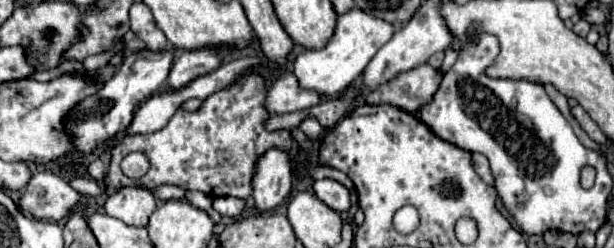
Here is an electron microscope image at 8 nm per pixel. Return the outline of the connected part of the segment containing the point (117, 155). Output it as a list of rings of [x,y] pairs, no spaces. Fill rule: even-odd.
[[[258,73],[242,75],[236,83],[230,87],[210,95],[204,99],[204,105],[200,111],[190,113],[184,109],[178,109],[170,121],[148,135],[142,137],[124,137],[118,147],[112,149],[112,161],[108,167],[108,175],[104,179],[104,185],[108,191],[116,191],[126,185],[144,185],[148,189],[154,189],[158,185],[176,185],[182,189],[196,189],[210,197],[240,197],[246,199],[252,195],[252,177],[256,171],[256,161],[266,153],[266,149],[282,149],[290,151],[292,137],[290,131],[274,131],[268,133],[264,129],[264,119],[268,117],[264,109],[264,77]],[[140,151],[148,157],[150,169],[142,179],[128,179],[120,171],[120,161],[128,155]]]

